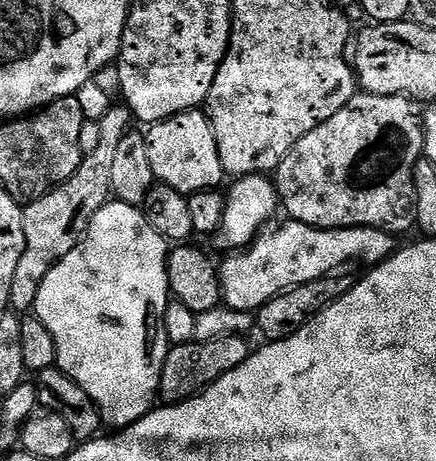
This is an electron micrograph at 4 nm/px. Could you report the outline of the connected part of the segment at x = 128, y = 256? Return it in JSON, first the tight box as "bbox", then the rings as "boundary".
{"bbox":[33,199,172,430],"boundary":[[[112,199],[110,202],[102,204],[97,210],[97,214],[93,214],[83,239],[79,241],[76,248],[69,250],[69,254],[65,254],[65,258],[61,258],[55,263],[53,270],[49,270],[49,274],[45,274],[45,282],[41,282],[41,290],[37,290],[33,312],[41,322],[45,322],[49,334],[53,334],[53,342],[57,346],[57,358],[55,359],[57,367],[69,378],[73,378],[73,382],[77,382],[77,386],[81,386],[81,390],[85,390],[85,394],[89,394],[89,398],[93,398],[93,402],[99,408],[100,421],[106,427],[108,424],[111,427],[108,429],[111,430],[122,430],[129,427],[157,404],[161,366],[165,362],[169,347],[163,325],[163,315],[167,309],[169,297],[172,295],[170,282],[167,280],[168,253],[168,241],[164,240],[161,234],[157,234],[157,230],[153,230],[153,226],[149,226],[149,222],[136,205]]]}

